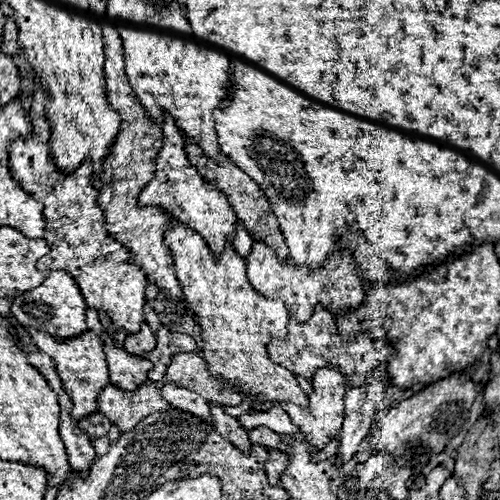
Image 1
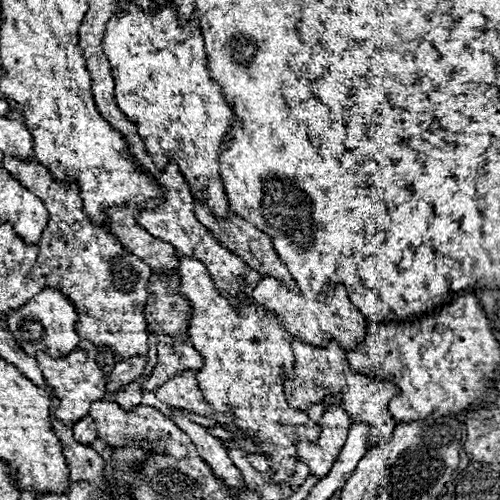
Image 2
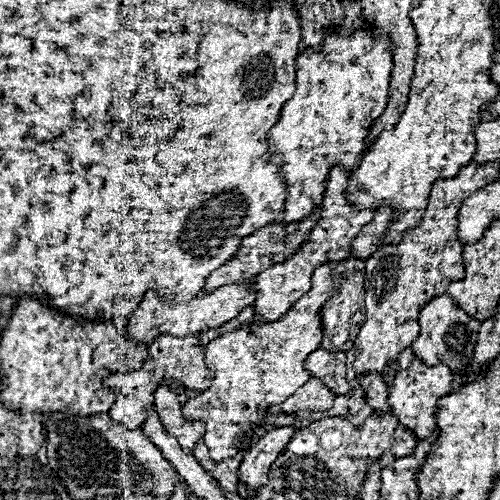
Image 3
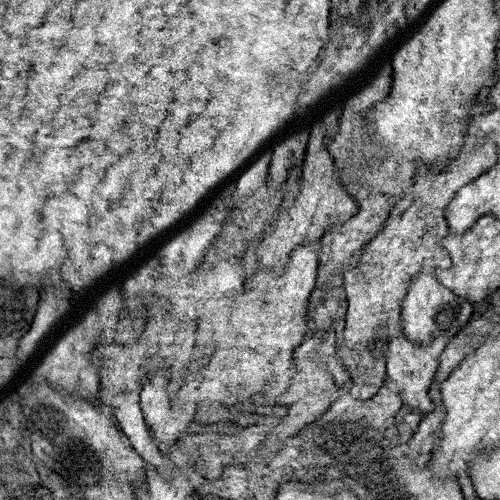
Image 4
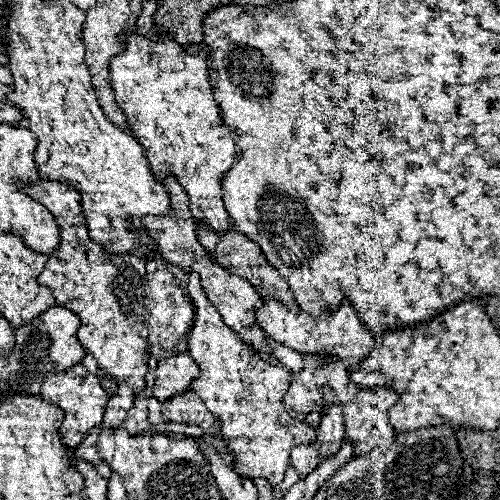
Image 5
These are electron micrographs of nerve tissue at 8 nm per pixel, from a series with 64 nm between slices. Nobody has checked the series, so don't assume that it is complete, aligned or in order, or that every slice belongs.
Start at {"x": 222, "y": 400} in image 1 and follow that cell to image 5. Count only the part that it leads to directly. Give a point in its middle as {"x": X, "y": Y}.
{"x": 187, "y": 408}

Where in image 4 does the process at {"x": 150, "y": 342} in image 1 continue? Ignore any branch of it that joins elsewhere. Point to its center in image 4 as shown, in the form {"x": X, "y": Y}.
{"x": 353, "y": 357}

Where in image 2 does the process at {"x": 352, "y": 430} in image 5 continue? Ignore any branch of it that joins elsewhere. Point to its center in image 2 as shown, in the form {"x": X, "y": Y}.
{"x": 317, "y": 373}

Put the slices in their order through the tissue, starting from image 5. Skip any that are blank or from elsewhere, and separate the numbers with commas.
5, 3, 2, 4, 1

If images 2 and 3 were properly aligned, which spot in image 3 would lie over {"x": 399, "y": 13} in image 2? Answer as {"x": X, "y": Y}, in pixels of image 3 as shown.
{"x": 106, "y": 14}

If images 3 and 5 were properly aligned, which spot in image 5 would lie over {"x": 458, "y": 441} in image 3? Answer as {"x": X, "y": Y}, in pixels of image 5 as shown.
{"x": 37, "y": 442}

